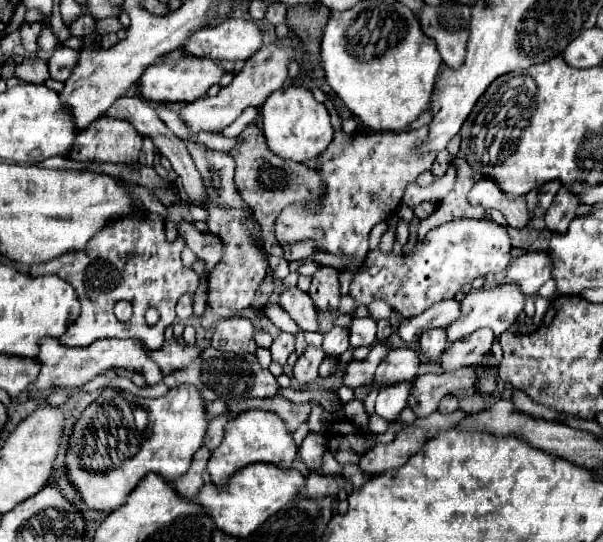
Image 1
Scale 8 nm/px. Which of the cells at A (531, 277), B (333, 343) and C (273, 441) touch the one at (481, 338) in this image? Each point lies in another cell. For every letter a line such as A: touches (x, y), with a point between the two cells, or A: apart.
A: apart
B: apart
C: apart

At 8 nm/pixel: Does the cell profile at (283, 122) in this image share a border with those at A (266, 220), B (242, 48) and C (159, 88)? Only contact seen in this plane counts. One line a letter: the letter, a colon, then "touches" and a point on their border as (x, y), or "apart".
A: touches (274, 153)
B: apart
C: apart

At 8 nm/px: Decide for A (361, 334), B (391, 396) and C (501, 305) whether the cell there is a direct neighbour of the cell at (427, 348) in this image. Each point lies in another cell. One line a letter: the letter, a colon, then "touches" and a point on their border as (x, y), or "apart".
A: apart
B: apart
C: touches (446, 335)

